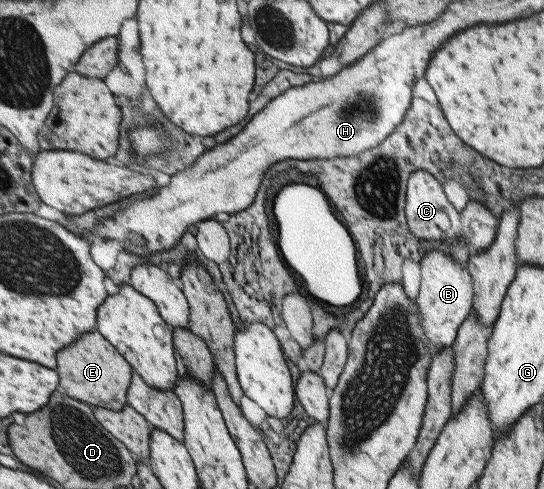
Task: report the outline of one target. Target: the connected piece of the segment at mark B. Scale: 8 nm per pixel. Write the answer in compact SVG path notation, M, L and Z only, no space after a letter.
M429 250L419 261L419 291L417 297L413 300L418 305L420 311L420 322L427 339L430 341L429 347L433 351L440 351L447 346L451 346L456 336L459 325L466 320L468 315L472 313L473 290L471 277L467 273L466 264L460 264L454 260L449 254L439 250Z

